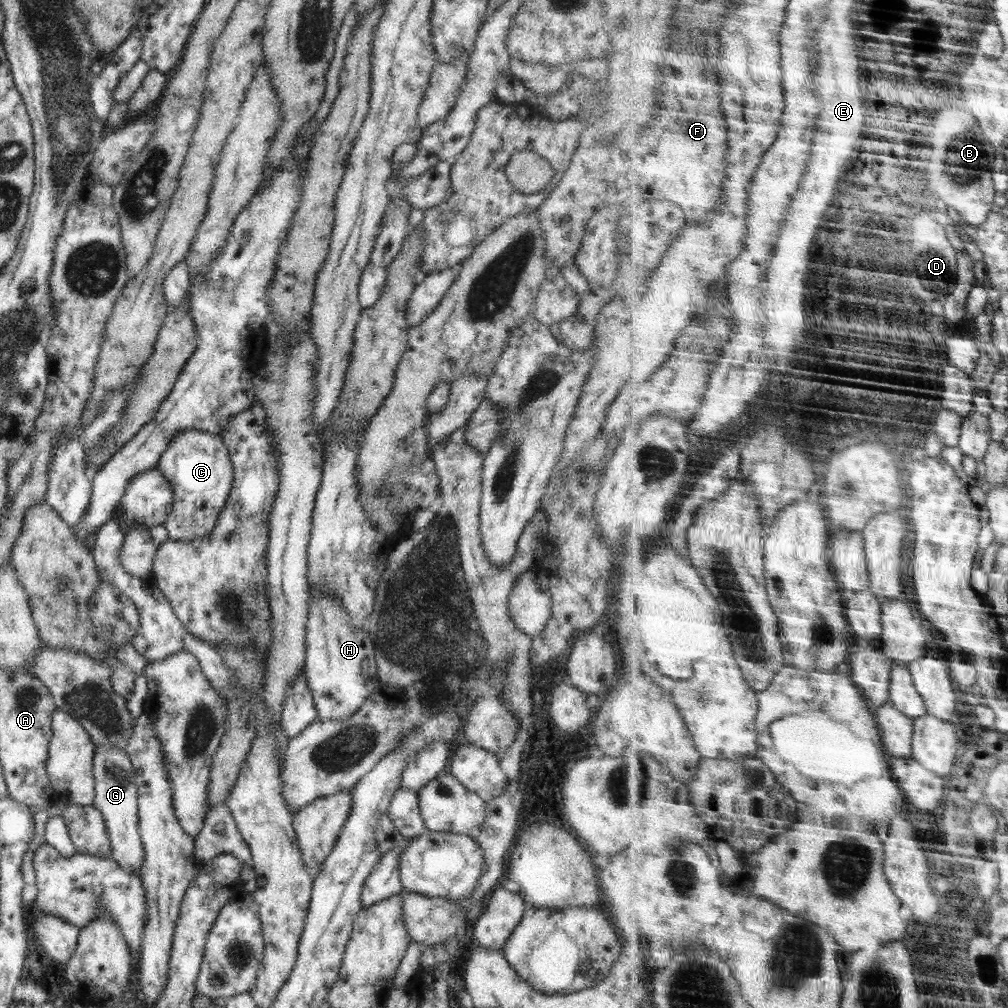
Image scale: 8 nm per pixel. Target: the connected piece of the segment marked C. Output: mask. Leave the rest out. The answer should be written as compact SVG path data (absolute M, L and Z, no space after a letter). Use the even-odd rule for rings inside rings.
M196 429L182 431L171 440L156 467L163 472L165 479L173 488L171 511L163 522L168 531L168 539L181 542L205 537L213 530L233 485L233 464L229 459L229 450L221 436Z

